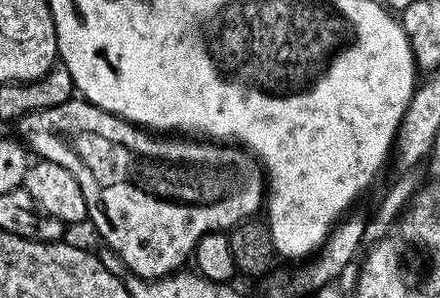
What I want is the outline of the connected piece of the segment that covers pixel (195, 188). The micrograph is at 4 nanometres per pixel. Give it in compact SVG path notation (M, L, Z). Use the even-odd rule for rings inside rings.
M82 98L25 114L17 122L17 128L22 143L36 157L65 166L65 170L77 178L77 186L81 186L81 194L85 194L89 224L99 231L102 243L123 259L124 269L144 282L162 280L180 271L186 265L183 263L192 259L206 232L227 232L254 217L258 213L255 211L258 208L260 211L265 204L264 181L254 176L257 161L239 146L224 146L203 138L155 135Z

